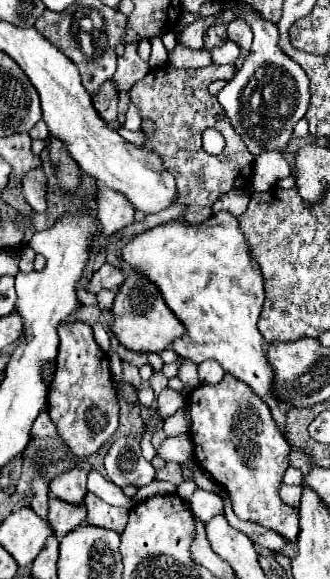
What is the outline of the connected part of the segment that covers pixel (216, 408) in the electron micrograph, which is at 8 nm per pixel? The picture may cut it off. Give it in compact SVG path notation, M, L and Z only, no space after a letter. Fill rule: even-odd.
M228 373L216 385L202 385L194 389L186 399L186 407L192 417L190 437L194 443L194 459L198 467L208 471L214 477L214 481L228 493L236 517L258 523L264 529L280 533L284 539L288 539L288 543L296 543L300 531L298 509L282 503L278 497L278 485L282 481L284 471L288 469L290 445L284 439L284 435L278 431L270 407L258 395L254 395L248 385L244 385L242 381L238 381Z

